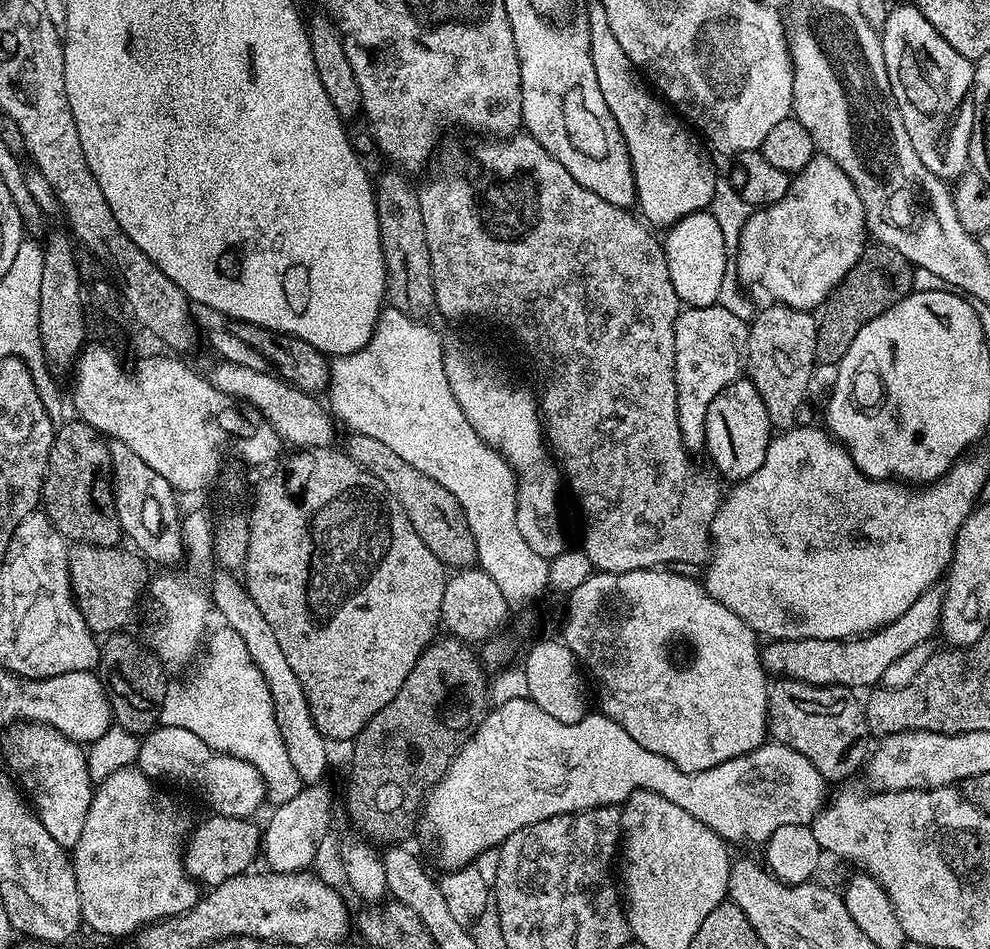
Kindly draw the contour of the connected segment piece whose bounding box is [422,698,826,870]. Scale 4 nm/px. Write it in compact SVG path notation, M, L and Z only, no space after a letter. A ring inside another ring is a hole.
M514 698L497 704L476 727L474 735L452 758L446 774L422 805L422 820L440 843L440 860L444 868L464 868L473 863L476 856L488 848L499 849L500 843L514 830L542 822L546 818L567 816L573 812L585 812L602 806L620 806L638 790L645 788L654 794L662 794L674 806L682 806L686 814L694 814L698 822L710 826L726 842L745 840L748 844L763 846L778 826L811 825L826 803L826 781L816 767L798 750L785 744L765 742L738 758L730 758L710 770L687 772L674 762L638 746L618 722L603 714L587 714L581 721L567 724L558 722L540 709L529 698Z

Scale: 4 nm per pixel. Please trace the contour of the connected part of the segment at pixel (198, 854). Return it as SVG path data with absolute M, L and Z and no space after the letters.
M208 814L200 825L191 829L184 850L184 869L193 880L204 886L226 882L226 878L243 876L262 852L262 828L243 816Z

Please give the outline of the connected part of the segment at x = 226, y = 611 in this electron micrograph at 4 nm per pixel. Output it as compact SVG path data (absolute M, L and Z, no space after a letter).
M225 570L216 571L214 578L210 580L210 600L213 609L218 610L224 618L223 623L234 630L249 651L252 663L259 670L266 684L270 688L271 700L274 702L275 717L278 719L278 728L282 732L283 741L286 742L286 750L290 756L290 762L298 772L300 779L306 784L316 784L326 772L328 766L327 737L320 734L314 726L309 714L309 703L306 702L305 691L294 670L290 669L290 662L286 654L282 652L282 646L275 637L270 622L262 615L254 600L250 598L247 588L231 572Z

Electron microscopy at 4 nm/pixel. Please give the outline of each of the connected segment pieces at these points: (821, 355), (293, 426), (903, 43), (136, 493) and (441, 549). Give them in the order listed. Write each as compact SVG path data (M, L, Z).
M869 243L859 256L858 262L851 268L850 273L831 293L823 305L817 321L815 354L817 361L829 366L839 364L854 342L854 337L862 326L873 321L879 314L885 313L913 291L914 269L909 260L898 250L885 244Z
M216 362L210 373L210 379L215 388L222 390L222 394L232 397L233 400L255 410L268 420L285 445L296 444L292 446L297 449L330 448L337 443L335 428L337 425L329 409L325 405L323 408L316 401L319 399L315 395L298 390L293 384L280 379L271 371L259 372L247 369L246 366Z
M915 3L900 4L891 9L880 32L882 54L886 62L886 74L890 78L890 90L896 99L898 110L902 114L902 122L906 122L906 134L910 134L910 142L918 158L922 158L922 166L930 170L938 179L955 182L962 173L969 171L968 155L970 154L970 134L974 126L974 106L972 105L972 73L973 61L967 60L930 22L926 22L926 14L918 10Z
M112 440L108 445L112 456L112 490L116 500L116 521L125 537L132 539L131 547L141 557L147 558L153 565L176 566L185 559L184 533L182 531L182 512L176 509L178 493L176 489L158 474L150 470L130 446Z
M361 432L351 433L347 438L346 451L350 459L359 468L374 474L374 478L378 478L382 486L390 490L402 510L406 510L406 518L410 518L410 524L414 530L418 530L418 536L430 546L430 550L434 550L438 559L452 570L473 567L476 564L476 543L466 522L466 514L462 506L458 506L458 498L454 498L446 486L434 482L434 478L414 470L414 466L398 458L398 454L394 454L386 442L378 442L378 438L370 438Z

